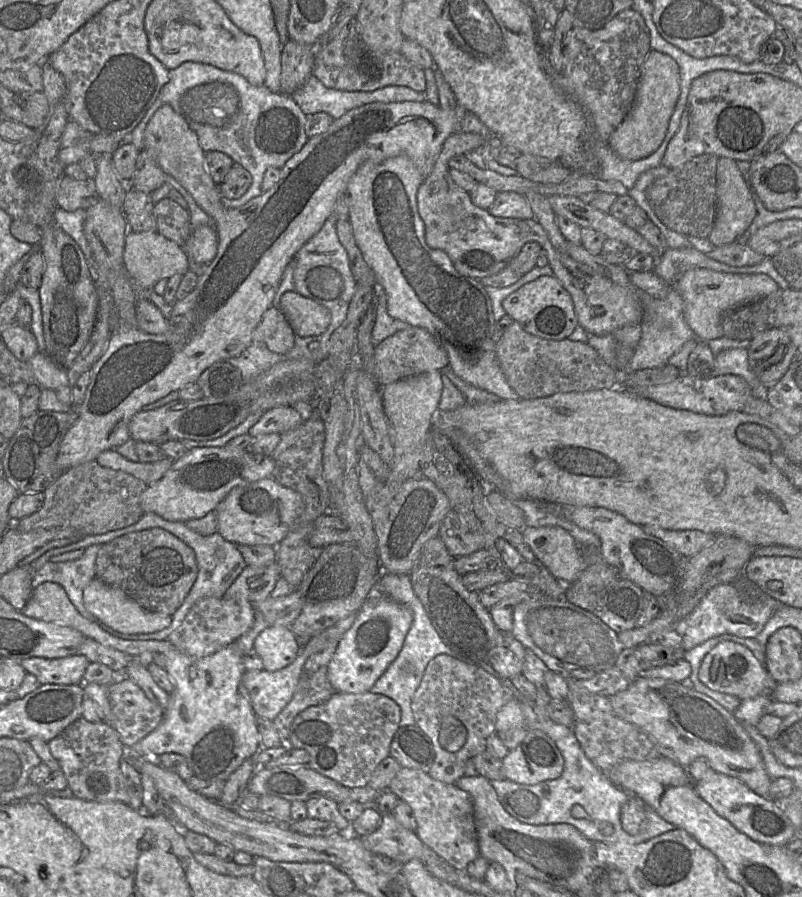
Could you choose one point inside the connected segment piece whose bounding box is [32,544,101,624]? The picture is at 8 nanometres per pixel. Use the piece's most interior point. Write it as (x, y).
(73, 576)

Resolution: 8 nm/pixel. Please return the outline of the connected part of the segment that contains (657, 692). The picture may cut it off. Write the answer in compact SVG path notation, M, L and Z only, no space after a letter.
M637 677L624 690L609 697L614 713L642 729L655 744L659 756L687 768L695 759L704 758L716 772L735 777L758 795L772 799L768 775L760 751L743 724L709 696L685 687L680 682L663 678Z

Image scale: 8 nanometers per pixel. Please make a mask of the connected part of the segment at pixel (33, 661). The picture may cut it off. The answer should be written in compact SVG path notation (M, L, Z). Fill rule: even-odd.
M78 653L62 658L30 657L20 661L25 671L33 674L41 685L84 684L83 675L89 663Z

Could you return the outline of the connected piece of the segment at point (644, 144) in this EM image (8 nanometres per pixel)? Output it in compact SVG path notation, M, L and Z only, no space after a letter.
M651 50L641 69L633 105L609 139L609 146L625 160L639 160L652 154L665 138L669 120L680 94L679 67L669 55Z

